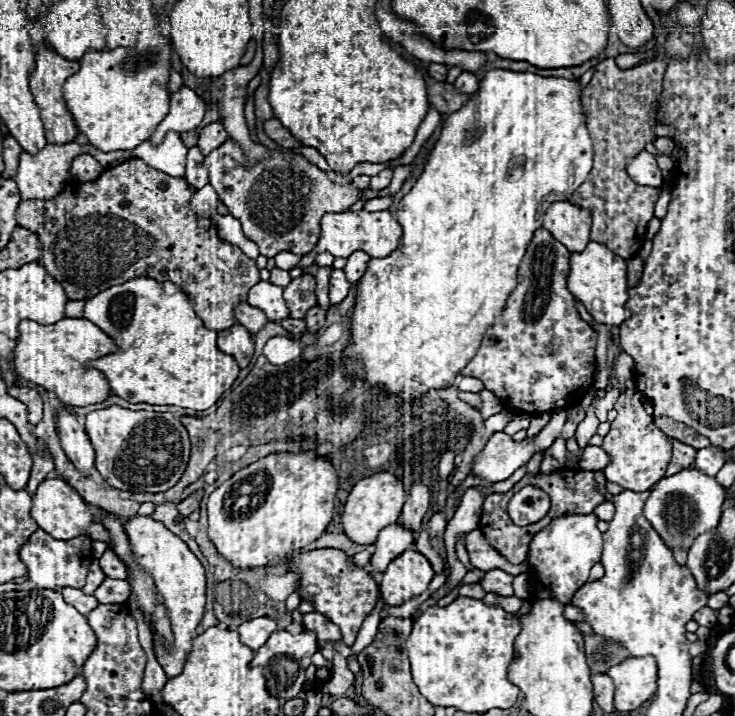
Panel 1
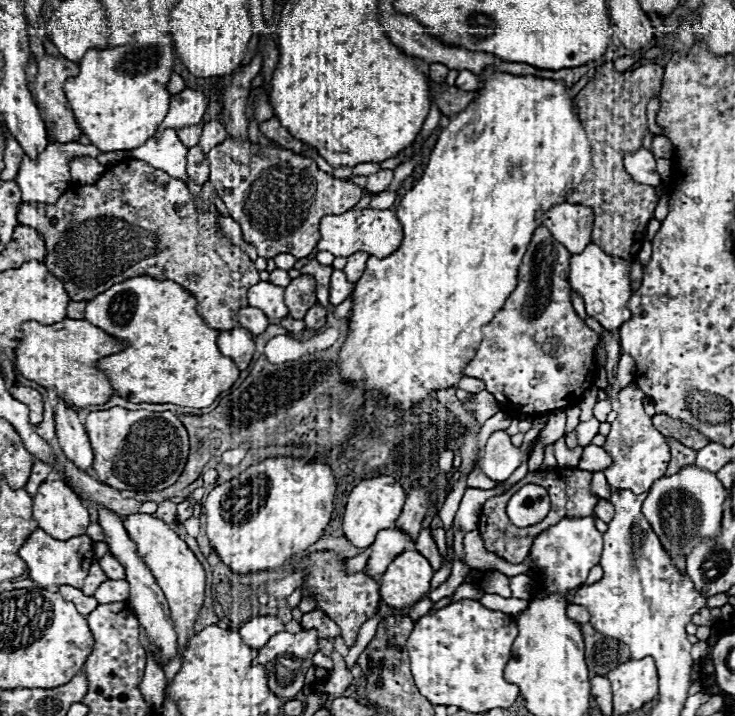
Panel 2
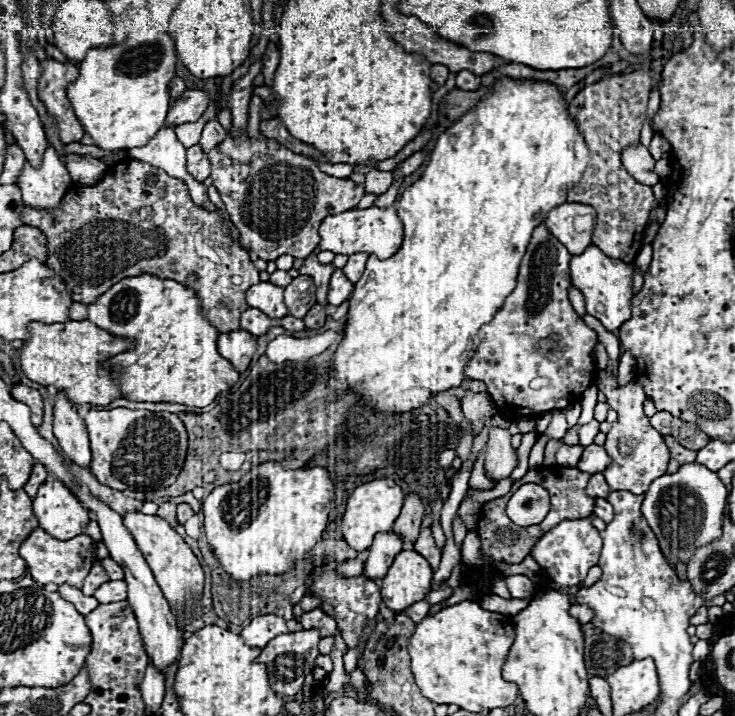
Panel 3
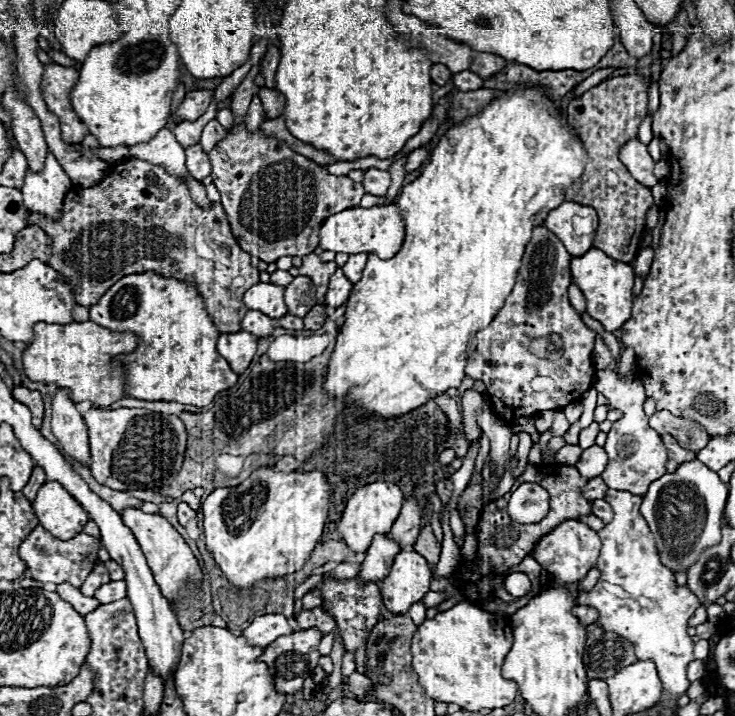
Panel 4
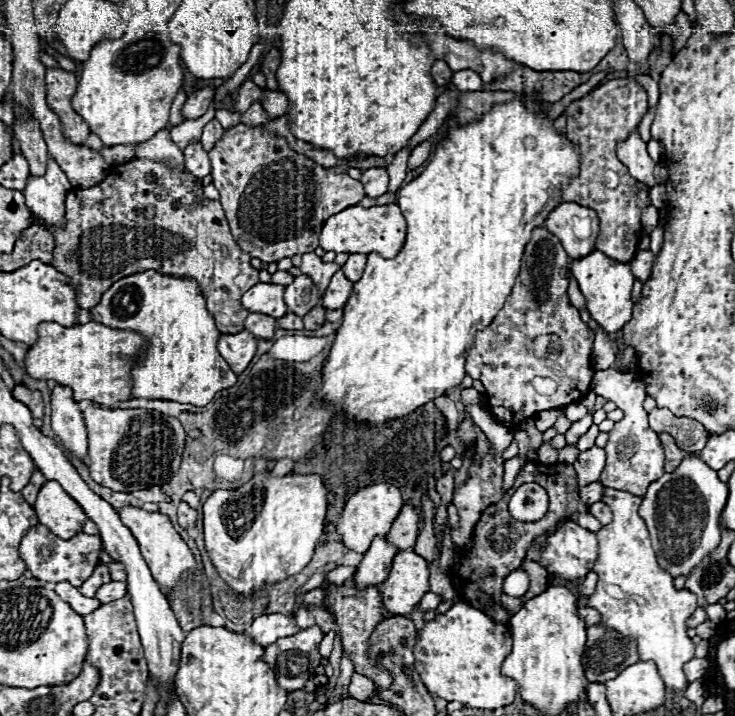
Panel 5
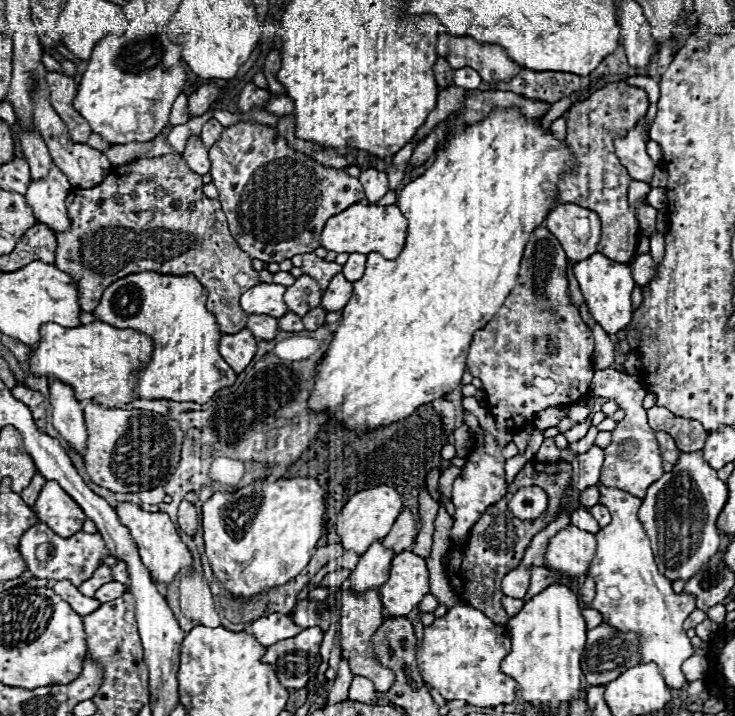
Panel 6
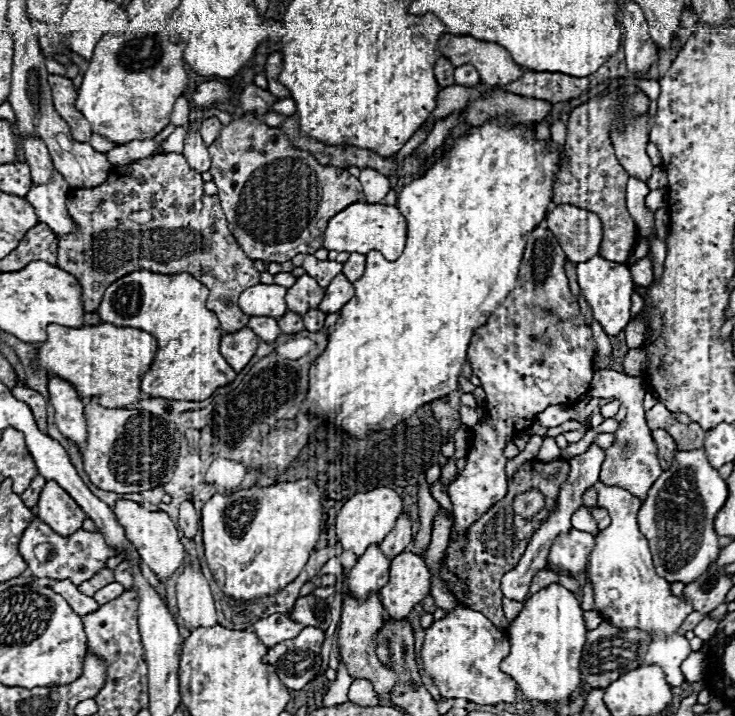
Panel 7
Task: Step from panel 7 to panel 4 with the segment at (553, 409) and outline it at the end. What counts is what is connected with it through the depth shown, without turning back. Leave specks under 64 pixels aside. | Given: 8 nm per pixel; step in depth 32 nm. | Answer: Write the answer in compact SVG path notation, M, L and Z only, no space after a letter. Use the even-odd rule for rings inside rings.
M547 410L541 412L536 417L535 426L539 433L544 433L546 430L549 430L554 420L554 415L555 415L555 410Z

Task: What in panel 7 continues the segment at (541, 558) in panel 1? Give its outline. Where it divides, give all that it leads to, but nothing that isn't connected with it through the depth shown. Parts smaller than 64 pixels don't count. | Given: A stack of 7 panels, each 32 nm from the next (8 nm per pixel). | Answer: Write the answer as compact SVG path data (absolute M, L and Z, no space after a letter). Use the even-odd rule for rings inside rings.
M572 528L568 534L556 538L548 556L548 566L564 570L570 576L580 574L586 568L586 560L592 548L594 548L594 536L590 532Z

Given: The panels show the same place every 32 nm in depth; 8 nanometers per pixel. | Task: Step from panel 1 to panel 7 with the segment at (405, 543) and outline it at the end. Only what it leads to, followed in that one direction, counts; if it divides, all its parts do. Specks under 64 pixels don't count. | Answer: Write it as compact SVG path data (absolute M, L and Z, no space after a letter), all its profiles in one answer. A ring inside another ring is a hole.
M370 546L346 576L346 594L356 600L366 600L372 592L382 590L388 582L390 560L378 546Z

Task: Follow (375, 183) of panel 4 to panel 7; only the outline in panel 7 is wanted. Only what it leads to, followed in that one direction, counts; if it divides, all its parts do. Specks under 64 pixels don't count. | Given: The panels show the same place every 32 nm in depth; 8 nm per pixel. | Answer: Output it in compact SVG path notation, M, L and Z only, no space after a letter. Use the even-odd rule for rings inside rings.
M362 170L362 174L358 176L358 180L362 182L362 192L364 192L364 202L366 204L378 204L384 200L384 196L392 190L390 188L390 180L376 172L376 170Z

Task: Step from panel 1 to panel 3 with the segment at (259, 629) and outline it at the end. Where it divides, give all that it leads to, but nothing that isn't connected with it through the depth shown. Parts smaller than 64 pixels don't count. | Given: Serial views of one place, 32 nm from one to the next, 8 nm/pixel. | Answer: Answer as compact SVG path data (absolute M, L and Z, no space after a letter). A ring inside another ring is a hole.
M266 614L266 616L256 616L244 630L242 630L242 638L246 640L248 646L266 646L266 642L270 642L270 638L276 638L278 634L288 634L288 626L286 620L282 616L276 614Z

